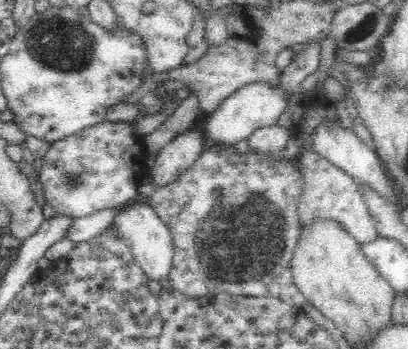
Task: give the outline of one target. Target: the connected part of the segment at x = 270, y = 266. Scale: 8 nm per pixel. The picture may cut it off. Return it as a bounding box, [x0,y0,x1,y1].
[137,147,308,307]

